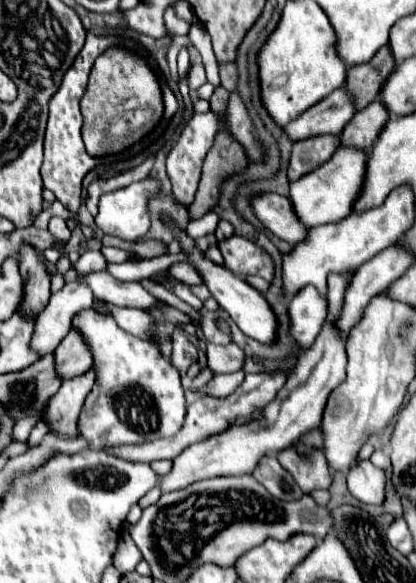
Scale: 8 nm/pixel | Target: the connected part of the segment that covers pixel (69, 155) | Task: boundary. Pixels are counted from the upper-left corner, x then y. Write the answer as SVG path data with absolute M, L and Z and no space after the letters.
M86 33L86 45L78 53L72 67L66 71L60 89L56 91L54 99L50 99L50 115L48 115L47 127L44 137L44 160L41 166L41 177L44 187L50 189L58 201L70 211L78 213L80 209L80 191L82 191L82 179L88 171L92 171L96 165L100 165L98 159L92 159L82 143L80 127L82 127L82 115L80 115L80 97L86 91L86 79L90 73L90 67L94 59L106 51L106 47L124 43L122 37L98 37L94 33Z

